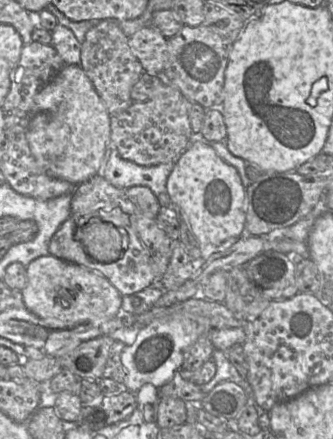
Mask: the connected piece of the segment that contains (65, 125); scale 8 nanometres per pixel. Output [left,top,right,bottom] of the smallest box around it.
[26,64,110,186]

